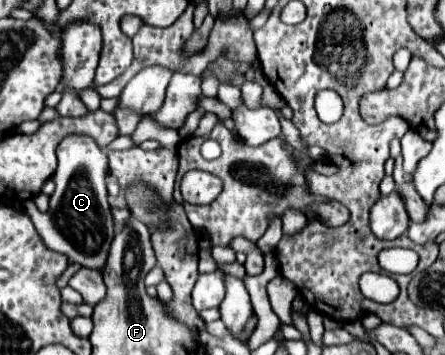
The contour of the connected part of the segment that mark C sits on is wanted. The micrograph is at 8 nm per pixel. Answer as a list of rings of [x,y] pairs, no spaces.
[[[71,135],[65,137],[57,147],[57,159],[59,159],[59,167],[51,177],[55,183],[55,195],[51,195],[49,211],[39,213],[39,209],[35,207],[29,209],[27,201],[21,203],[21,209],[31,217],[47,249],[67,255],[71,261],[79,263],[81,267],[103,271],[103,267],[107,265],[109,245],[115,235],[111,209],[107,203],[107,187],[105,187],[107,169],[109,169],[107,155],[97,147],[97,143],[91,137]]]

